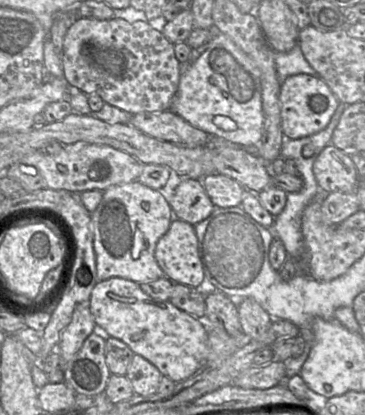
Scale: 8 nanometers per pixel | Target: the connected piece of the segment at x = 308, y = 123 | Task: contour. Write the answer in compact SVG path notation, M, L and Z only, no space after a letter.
M297 74L286 78L281 83L279 100L283 137L290 139L307 137L326 128L340 104L321 77L307 74Z

